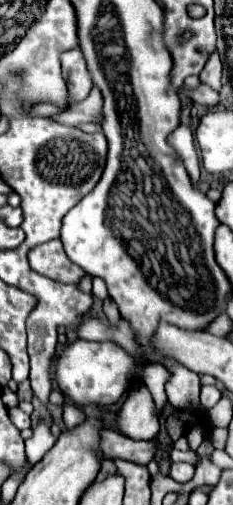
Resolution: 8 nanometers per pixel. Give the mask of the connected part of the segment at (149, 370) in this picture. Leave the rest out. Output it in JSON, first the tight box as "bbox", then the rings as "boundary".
{"bbox":[142,363,170,411],"boundary":[[[142,363],[142,381],[148,385],[158,411],[162,411],[162,407],[168,403],[168,397],[164,391],[164,383],[166,383],[168,375],[170,373],[166,373],[166,369],[162,369],[162,365],[144,365]]]}

